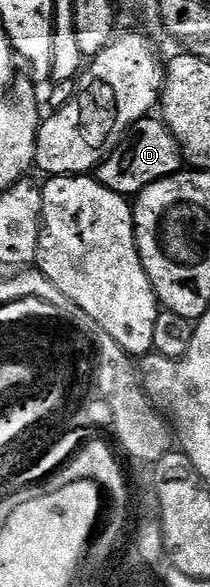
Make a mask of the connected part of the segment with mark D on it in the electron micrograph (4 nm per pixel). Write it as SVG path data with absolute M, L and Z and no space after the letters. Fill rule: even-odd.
M150 116L137 122L125 141L97 167L95 177L98 182L111 188L111 192L136 196L143 188L178 173L182 166L181 149L175 136L171 136L160 117Z

